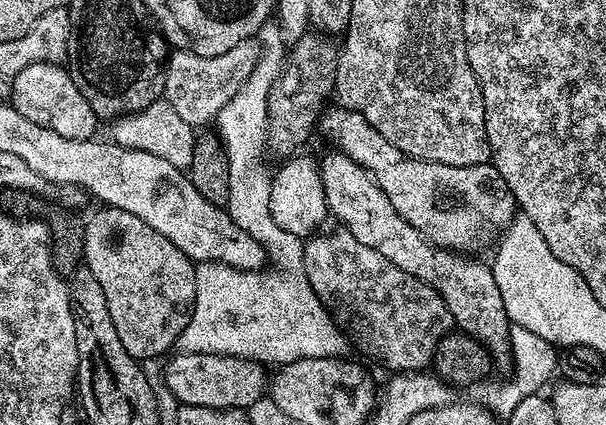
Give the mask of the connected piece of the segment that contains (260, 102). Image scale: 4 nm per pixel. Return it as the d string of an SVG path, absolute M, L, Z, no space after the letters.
M268 22L259 29L257 39L261 46L261 58L257 62L257 66L253 70L253 74L249 74L249 78L245 78L245 86L241 86L241 90L237 90L237 94L233 94L231 101L219 111L217 117L217 135L223 141L223 149L227 155L229 162L229 198L227 199L226 210L233 218L233 222L237 222L237 226L241 226L241 230L245 230L245 234L249 234L253 238L257 238L257 242L261 242L263 249L267 251L267 258L270 267L275 267L275 272L271 272L268 276L263 276L262 271L258 272L239 272L236 268L231 268L227 264L195 264L195 291L197 293L196 304L191 311L192 320L185 326L185 330L179 335L177 345L179 352L188 352L189 354L221 354L222 356L240 356L246 360L258 360L264 366L282 366L289 362L297 362L301 358L333 358L338 360L348 355L351 344L343 337L341 329L335 325L333 317L327 313L328 305L319 299L319 295L313 290L313 286L309 286L306 274L303 273L303 245L304 241L298 236L289 234L285 230L281 230L281 226L277 226L277 222L273 222L273 214L269 214L269 194L271 193L271 177L272 169L267 169L267 164L263 161L263 156L268 155L267 150L267 99L269 98L269 90L273 90L273 82L277 78L277 74L281 74L283 69L283 61L285 59L285 45L283 43L283 35L279 29L278 23Z

